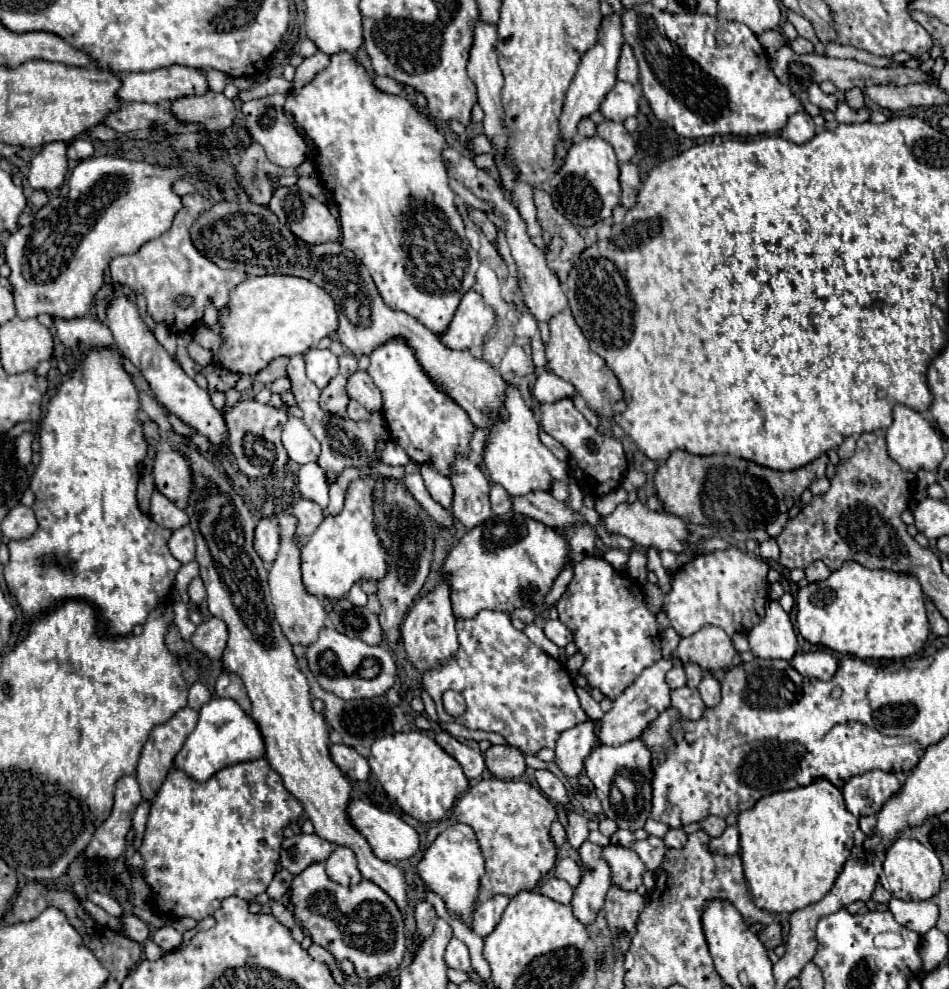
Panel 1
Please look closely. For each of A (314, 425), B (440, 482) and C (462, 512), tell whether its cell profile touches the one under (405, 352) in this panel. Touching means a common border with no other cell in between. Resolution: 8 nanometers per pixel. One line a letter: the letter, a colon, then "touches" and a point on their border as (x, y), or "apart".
A: touches (386, 424)
B: touches (435, 470)
C: touches (454, 460)

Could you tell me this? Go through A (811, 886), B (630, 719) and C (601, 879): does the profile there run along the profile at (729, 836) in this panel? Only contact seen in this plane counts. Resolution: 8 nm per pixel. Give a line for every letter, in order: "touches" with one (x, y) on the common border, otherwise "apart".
A: touches (739, 839)
B: apart
C: apart

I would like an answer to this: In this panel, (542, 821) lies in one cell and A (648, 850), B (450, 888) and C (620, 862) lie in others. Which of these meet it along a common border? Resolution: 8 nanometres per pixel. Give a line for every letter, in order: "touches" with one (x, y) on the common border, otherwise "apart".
A: apart
B: touches (480, 851)
C: apart

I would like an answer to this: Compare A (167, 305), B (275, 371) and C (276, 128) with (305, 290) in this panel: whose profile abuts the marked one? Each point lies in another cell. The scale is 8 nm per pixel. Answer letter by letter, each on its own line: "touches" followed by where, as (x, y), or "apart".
A: touches (230, 292)
B: touches (270, 362)
C: apart

